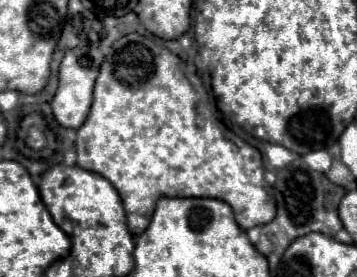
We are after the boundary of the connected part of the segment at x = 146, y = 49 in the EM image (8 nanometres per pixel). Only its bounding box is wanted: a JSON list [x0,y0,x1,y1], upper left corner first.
[76,34,276,236]

